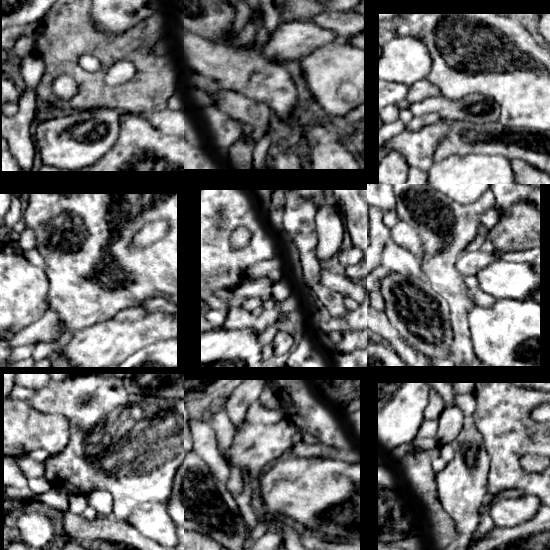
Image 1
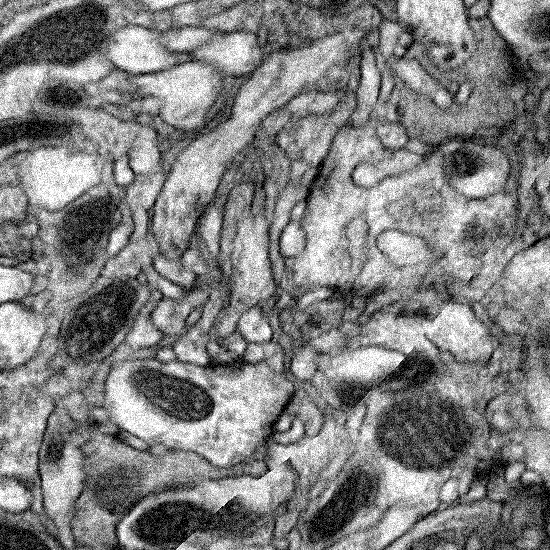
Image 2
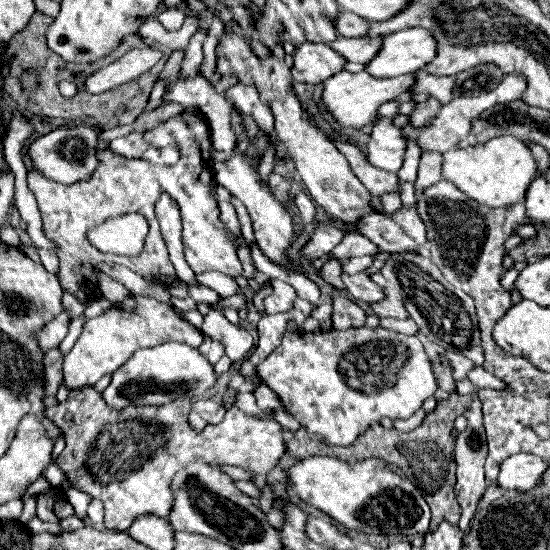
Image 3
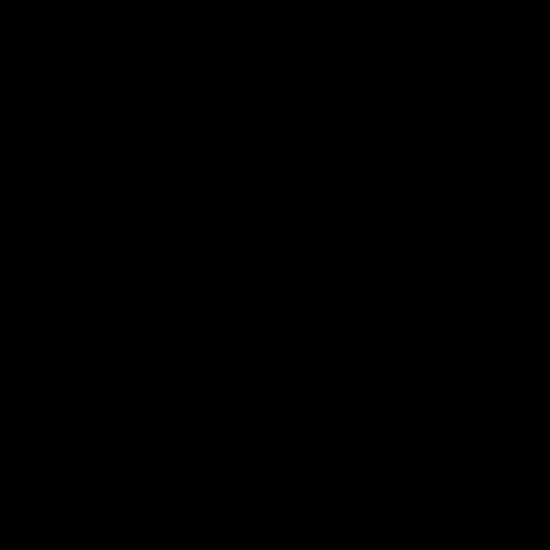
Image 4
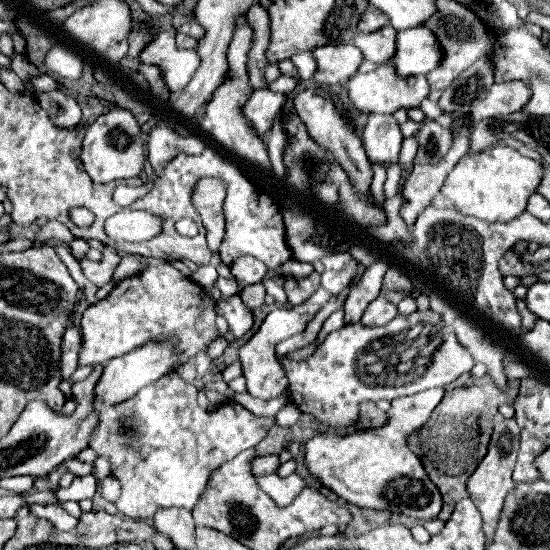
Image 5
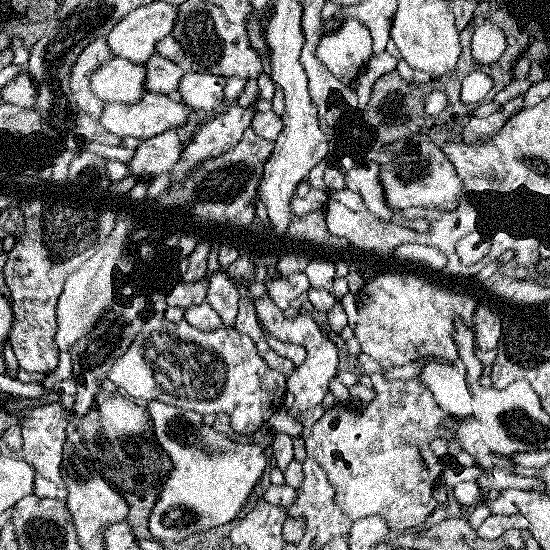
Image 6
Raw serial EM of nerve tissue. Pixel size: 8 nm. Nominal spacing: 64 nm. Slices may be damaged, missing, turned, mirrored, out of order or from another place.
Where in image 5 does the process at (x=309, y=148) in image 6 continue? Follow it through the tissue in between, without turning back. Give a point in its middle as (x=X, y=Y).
(x=223, y=128)

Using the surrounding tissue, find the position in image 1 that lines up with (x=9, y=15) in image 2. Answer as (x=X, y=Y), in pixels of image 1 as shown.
(x=530, y=22)

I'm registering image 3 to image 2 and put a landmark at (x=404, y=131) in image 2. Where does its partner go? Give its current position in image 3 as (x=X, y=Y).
(x=136, y=116)

